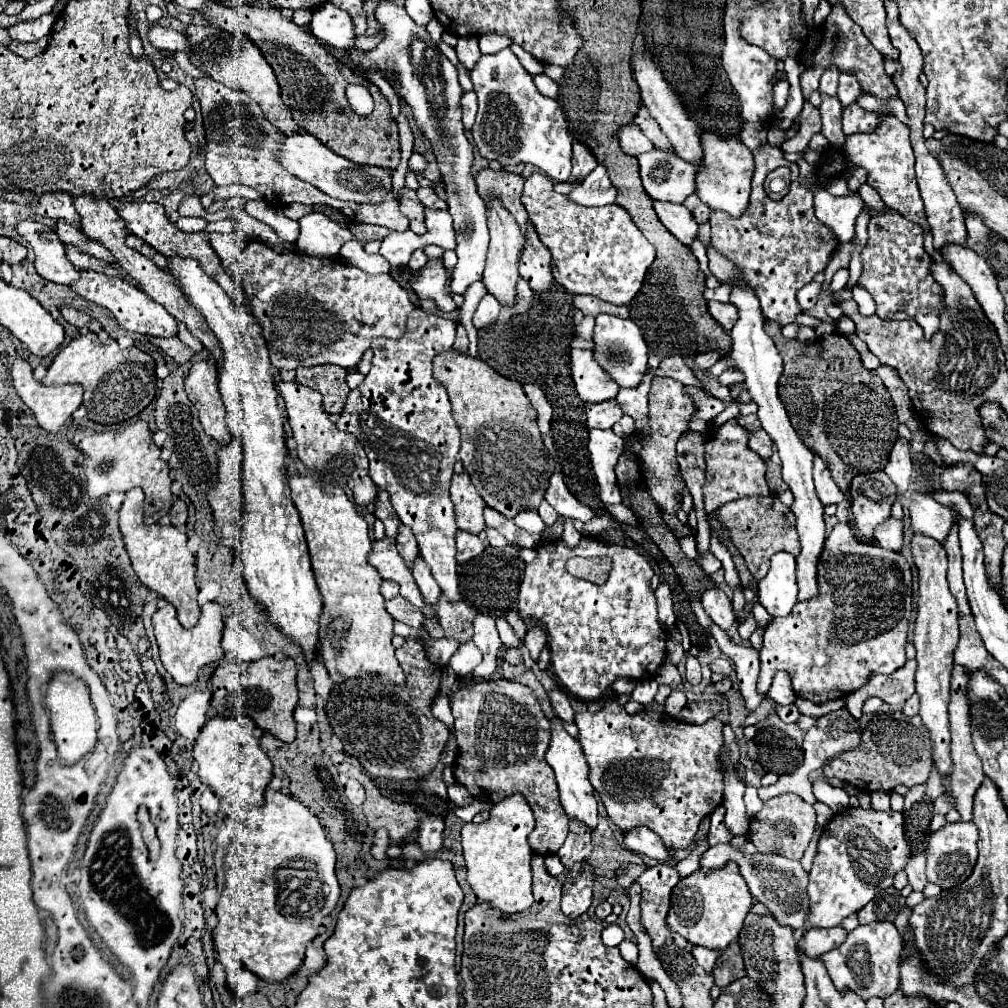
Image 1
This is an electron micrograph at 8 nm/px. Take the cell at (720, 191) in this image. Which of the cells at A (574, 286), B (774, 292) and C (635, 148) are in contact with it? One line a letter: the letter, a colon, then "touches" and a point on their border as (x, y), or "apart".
A: apart
B: touches (749, 194)
C: apart

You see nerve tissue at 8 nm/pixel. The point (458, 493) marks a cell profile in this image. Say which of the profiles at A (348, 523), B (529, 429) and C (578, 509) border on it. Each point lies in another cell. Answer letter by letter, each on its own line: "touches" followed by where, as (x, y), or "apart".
A: apart
B: touches (475, 488)
C: apart

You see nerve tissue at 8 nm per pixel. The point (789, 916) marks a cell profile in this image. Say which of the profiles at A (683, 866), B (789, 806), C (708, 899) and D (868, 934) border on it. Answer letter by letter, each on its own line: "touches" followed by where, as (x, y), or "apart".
A: touches (701, 856)
B: touches (779, 854)
C: touches (740, 874)
D: apart

